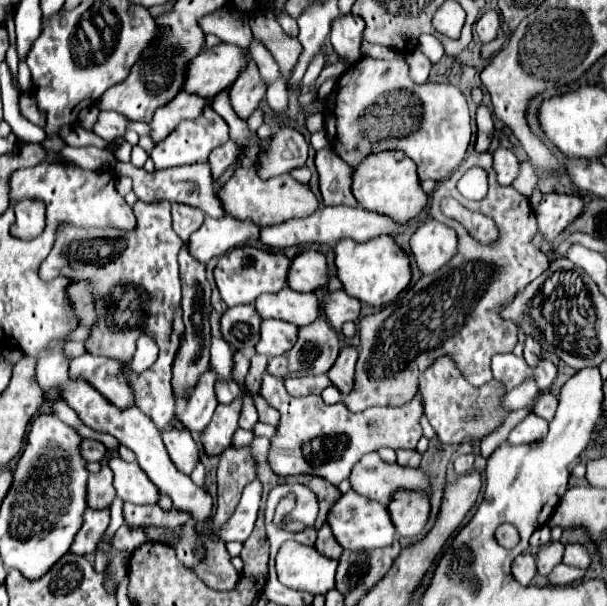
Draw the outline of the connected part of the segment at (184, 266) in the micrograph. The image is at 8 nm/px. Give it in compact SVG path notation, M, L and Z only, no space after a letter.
M187 242L183 250L179 250L179 266L181 266L181 284L183 284L183 320L185 320L185 334L179 348L179 354L173 362L173 392L177 396L189 398L191 390L197 386L197 380L203 372L209 370L209 348L211 348L211 326L209 326L209 312L211 312L211 284L207 280L205 264L191 258L187 250Z

